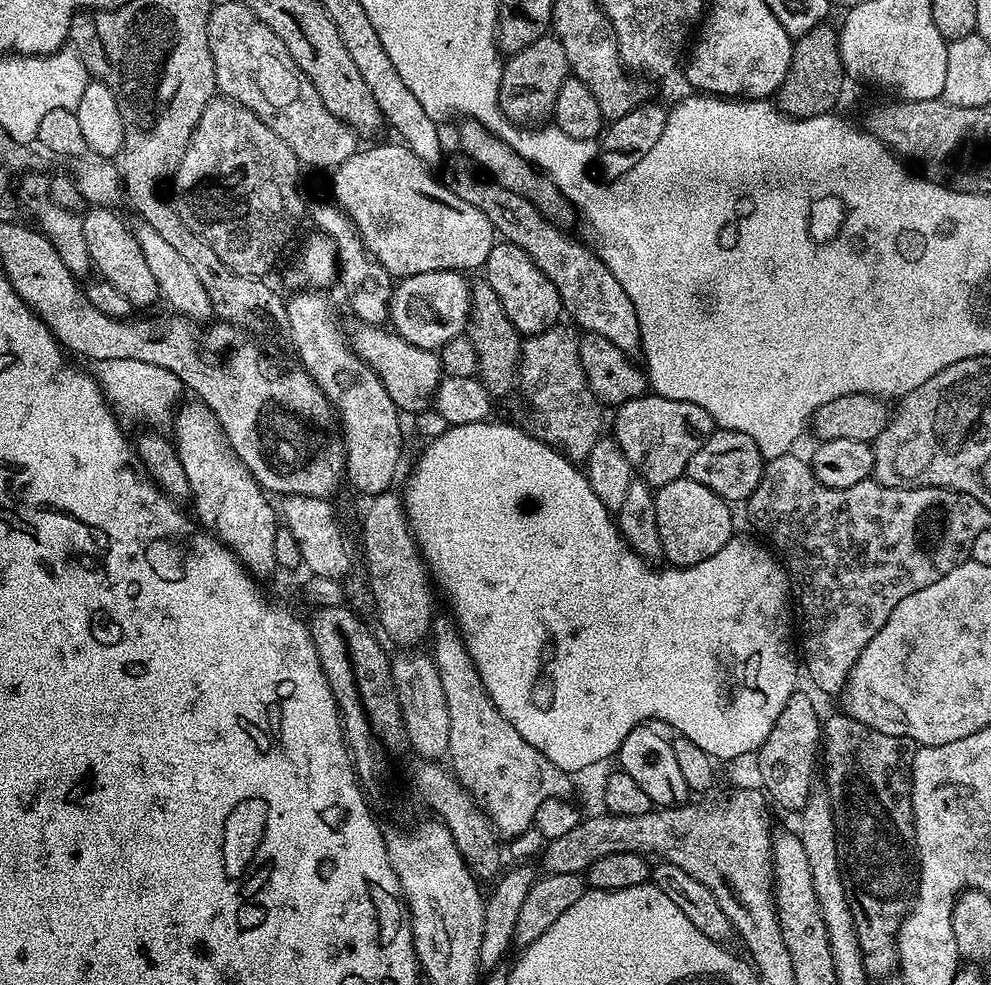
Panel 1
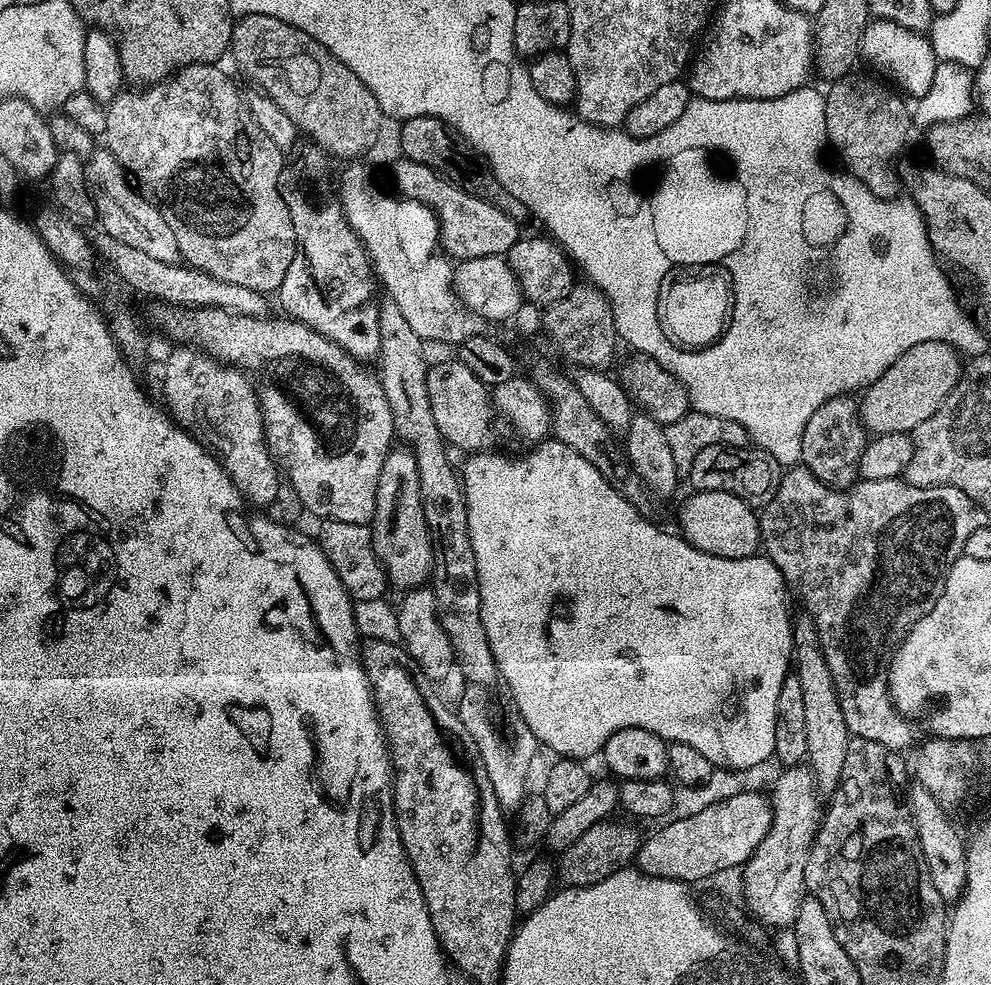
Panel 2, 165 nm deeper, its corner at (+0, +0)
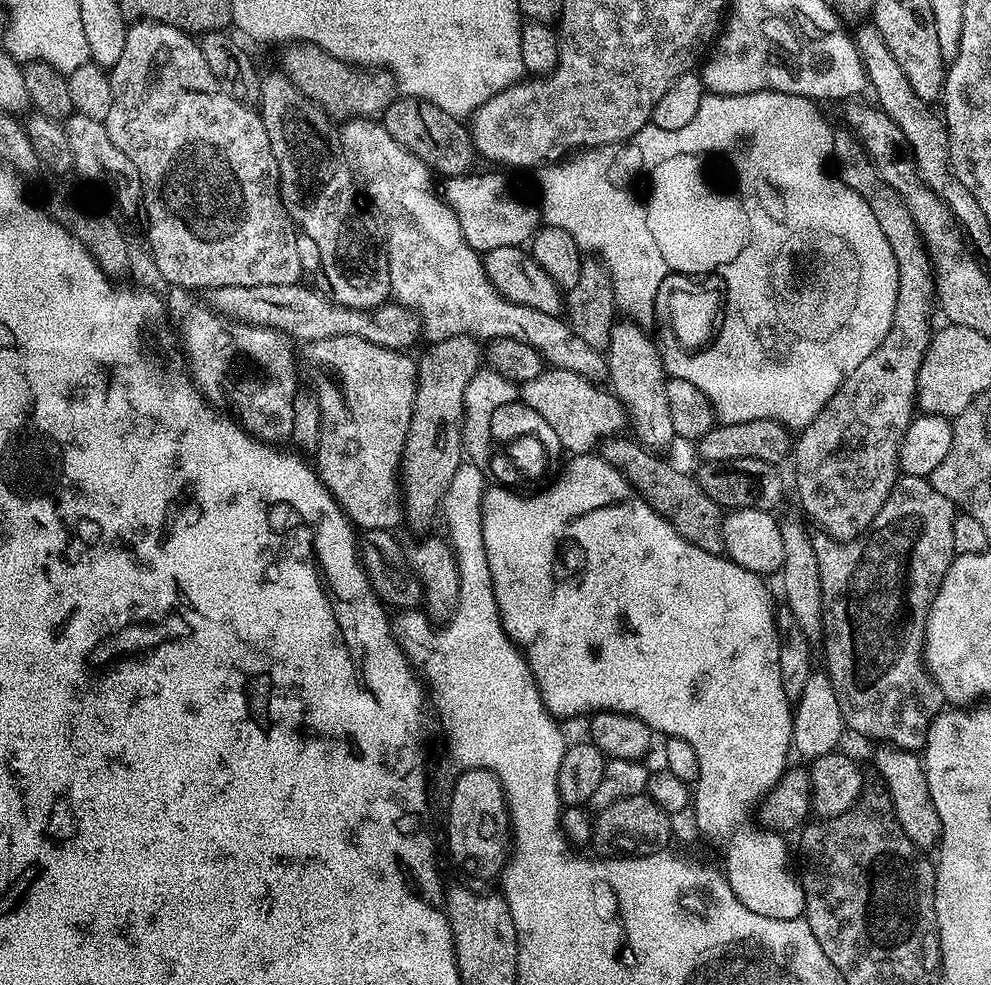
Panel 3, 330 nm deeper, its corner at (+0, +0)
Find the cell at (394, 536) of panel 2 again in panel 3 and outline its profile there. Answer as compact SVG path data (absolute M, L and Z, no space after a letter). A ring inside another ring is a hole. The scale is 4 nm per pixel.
M455 336L437 340L427 345L416 366L416 397L410 418L410 430L406 434L404 456L400 459L399 481L402 485L402 503L404 506L403 523L409 524L416 532L428 534L432 523L438 520L442 512L444 495L454 479L454 473L462 463L464 451L464 395L470 378L482 367L482 344L473 336Z

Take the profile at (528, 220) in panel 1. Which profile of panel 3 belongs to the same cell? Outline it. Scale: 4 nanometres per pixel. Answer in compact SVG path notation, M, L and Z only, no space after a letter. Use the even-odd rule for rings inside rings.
M401 95L384 111L382 123L394 142L410 150L410 154L417 156L433 173L441 172L441 177L447 178L463 176L471 169L468 168L473 156L470 151L469 129L465 125L463 128L460 125L463 123L457 117L446 114L446 110L438 110L438 106L425 100Z

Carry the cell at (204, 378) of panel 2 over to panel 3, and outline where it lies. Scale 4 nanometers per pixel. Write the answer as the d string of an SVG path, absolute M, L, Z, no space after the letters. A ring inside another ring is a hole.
M208 306L192 308L184 316L184 344L182 355L192 383L213 405L223 406L238 421L248 435L271 446L280 446L294 430L294 398L298 394L298 362L294 357L293 341L273 328L259 328L230 320Z

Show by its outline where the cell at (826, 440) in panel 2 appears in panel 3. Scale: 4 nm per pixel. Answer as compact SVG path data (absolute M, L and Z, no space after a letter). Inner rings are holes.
M833 131L832 156L836 160L835 171L840 181L850 186L862 198L866 198L866 206L870 206L874 218L878 218L878 226L882 226L882 234L886 234L886 242L890 242L890 250L894 250L894 262L898 262L898 298L894 302L894 322L882 338L882 346L874 350L838 386L838 390L826 402L826 406L810 422L810 426L799 429L794 440L794 460L796 456L796 488L800 491L800 504L814 516L830 536L842 541L855 539L867 530L878 518L878 510L890 498L890 490L898 479L900 467L900 443L908 429L908 423L914 419L916 405L916 378L920 373L922 358L932 340L934 323L932 324L932 308L937 307L936 275L932 269L932 259L924 249L924 239L920 236L914 218L910 218L910 209L902 202L902 194L894 190L881 178L872 162L865 146L852 135L851 131Z

